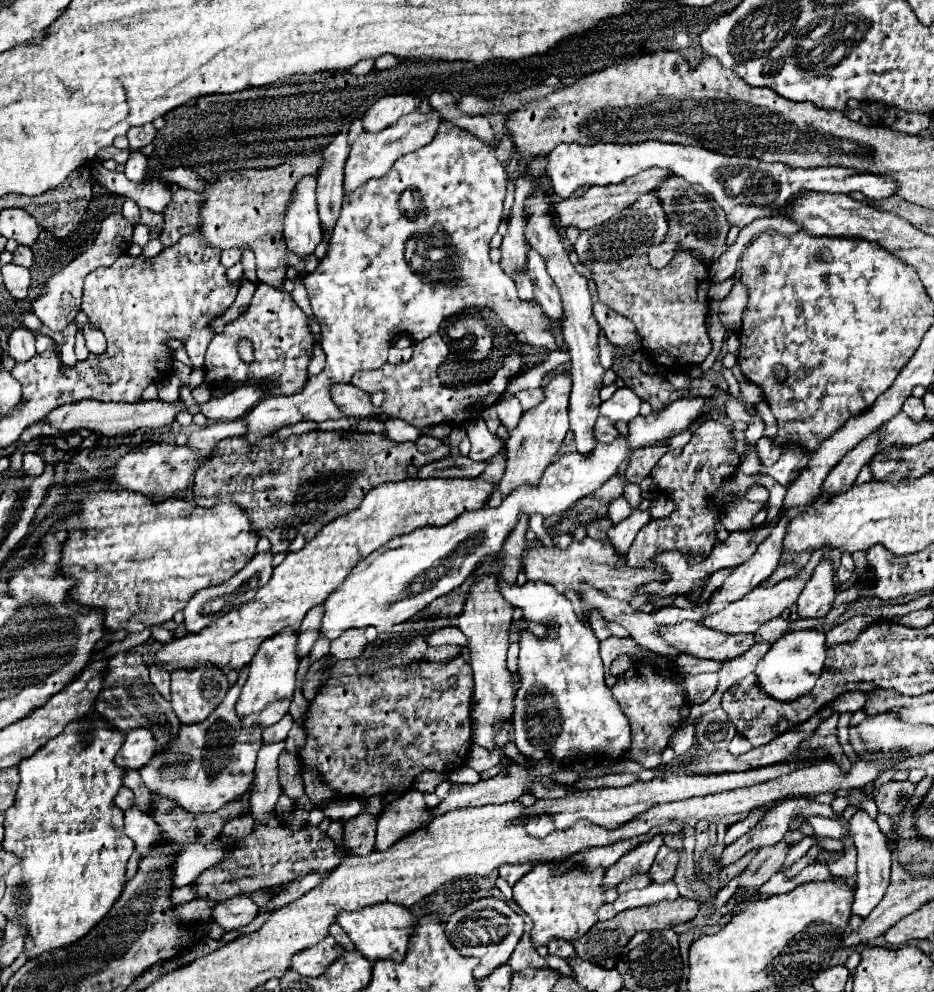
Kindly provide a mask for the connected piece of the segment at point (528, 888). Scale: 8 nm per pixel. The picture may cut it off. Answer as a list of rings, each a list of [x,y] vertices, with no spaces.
[[[538,863],[514,885],[514,901],[526,915],[530,915],[534,923],[532,943],[536,947],[548,945],[550,939],[564,939],[574,943],[598,921],[596,917],[598,907],[602,907],[604,903],[612,903],[618,897],[616,889],[602,891],[604,869],[596,869],[592,873],[568,871],[566,875],[564,873],[554,875],[550,867],[552,867],[550,863]]]

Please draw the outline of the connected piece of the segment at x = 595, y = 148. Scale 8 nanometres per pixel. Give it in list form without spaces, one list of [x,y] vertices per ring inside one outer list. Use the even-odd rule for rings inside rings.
[[[644,141],[634,145],[596,143],[576,145],[562,143],[548,153],[546,175],[552,179],[554,193],[562,199],[570,197],[580,185],[616,185],[630,175],[638,175],[644,169],[660,167],[684,177],[688,183],[702,185],[718,205],[726,211],[732,225],[744,227],[758,217],[770,217],[798,191],[826,191],[826,193],[852,193],[860,191],[872,201],[888,199],[896,193],[898,183],[890,177],[874,175],[868,171],[844,169],[844,167],[816,167],[816,169],[792,169],[784,163],[766,163],[754,157],[726,157],[708,151],[698,145],[678,145],[662,141]]]

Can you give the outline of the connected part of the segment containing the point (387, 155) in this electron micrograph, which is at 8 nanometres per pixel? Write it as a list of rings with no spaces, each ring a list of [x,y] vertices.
[[[414,111],[412,115],[404,115],[402,119],[398,119],[398,123],[390,125],[388,129],[384,129],[380,133],[360,133],[360,137],[352,143],[352,151],[350,151],[350,157],[344,167],[344,191],[346,193],[354,191],[368,179],[386,175],[396,159],[430,143],[436,135],[440,121],[442,119],[438,119],[436,111],[434,111],[434,115],[418,115],[418,111]]]

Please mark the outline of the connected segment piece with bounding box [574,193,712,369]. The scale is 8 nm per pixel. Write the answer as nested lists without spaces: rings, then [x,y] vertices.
[[[646,193],[614,219],[590,231],[582,231],[574,249],[580,263],[592,269],[600,301],[636,325],[648,357],[668,369],[684,369],[700,365],[712,351],[706,329],[710,271],[708,265],[690,251],[678,251],[668,267],[652,269],[648,249],[662,243],[666,231],[668,223],[662,203],[654,193]]]

